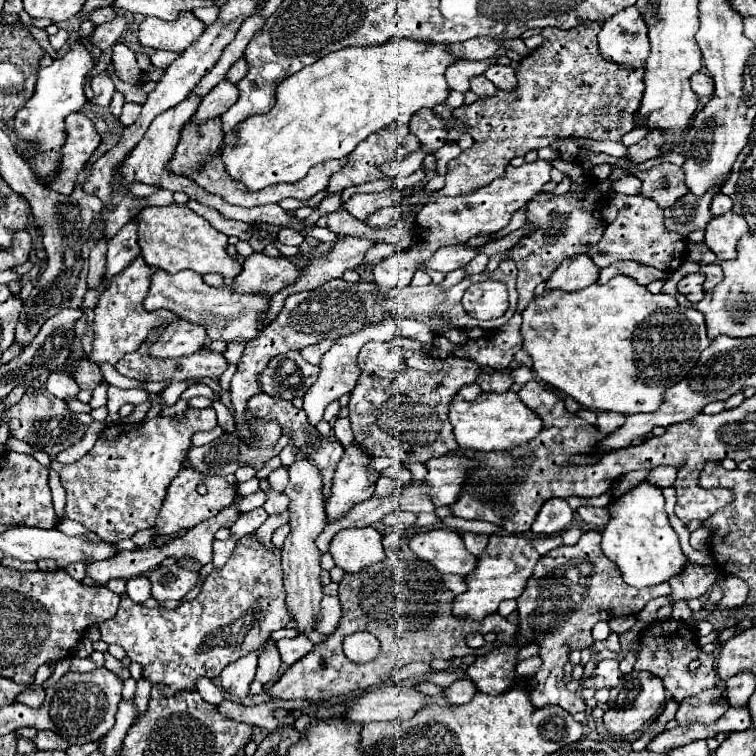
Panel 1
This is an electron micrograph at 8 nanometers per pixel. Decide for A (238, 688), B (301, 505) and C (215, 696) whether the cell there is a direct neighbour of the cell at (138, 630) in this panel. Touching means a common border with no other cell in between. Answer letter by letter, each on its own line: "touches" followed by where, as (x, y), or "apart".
A: touches (234, 660)
B: touches (283, 585)
C: touches (206, 677)

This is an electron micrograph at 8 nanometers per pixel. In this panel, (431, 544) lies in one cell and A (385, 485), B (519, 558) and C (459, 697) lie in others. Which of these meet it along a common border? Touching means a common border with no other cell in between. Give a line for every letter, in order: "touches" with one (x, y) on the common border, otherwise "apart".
A: apart
B: touches (472, 568)
C: apart

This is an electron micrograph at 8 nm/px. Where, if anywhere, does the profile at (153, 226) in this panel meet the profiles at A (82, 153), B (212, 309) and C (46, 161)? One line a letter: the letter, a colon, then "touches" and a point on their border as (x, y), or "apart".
A: apart
B: touches (177, 271)
C: apart

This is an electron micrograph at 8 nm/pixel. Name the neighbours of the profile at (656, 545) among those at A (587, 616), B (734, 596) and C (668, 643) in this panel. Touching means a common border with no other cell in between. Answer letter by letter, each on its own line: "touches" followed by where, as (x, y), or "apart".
A: touches (620, 570)
B: apart
C: apart

